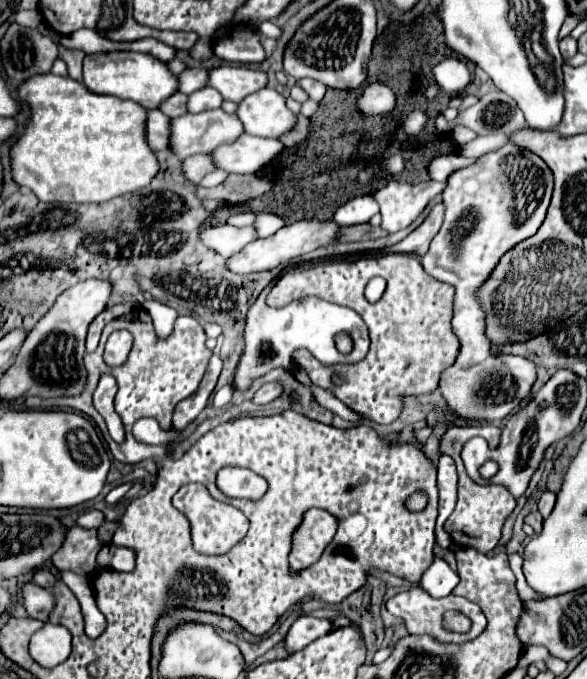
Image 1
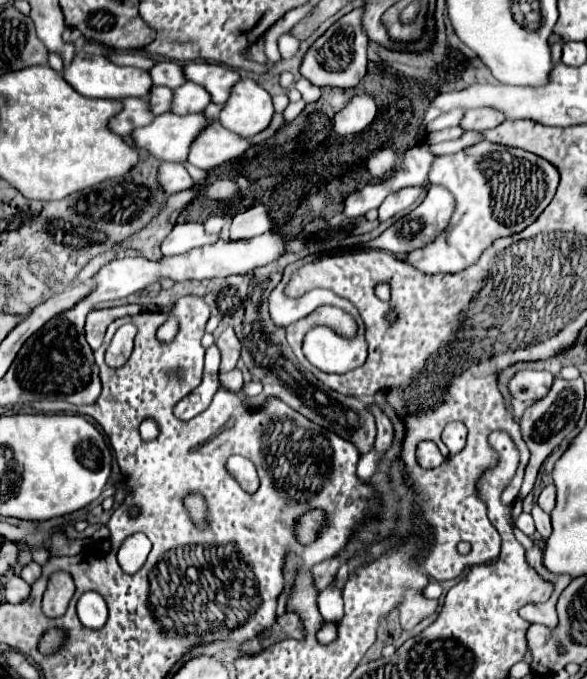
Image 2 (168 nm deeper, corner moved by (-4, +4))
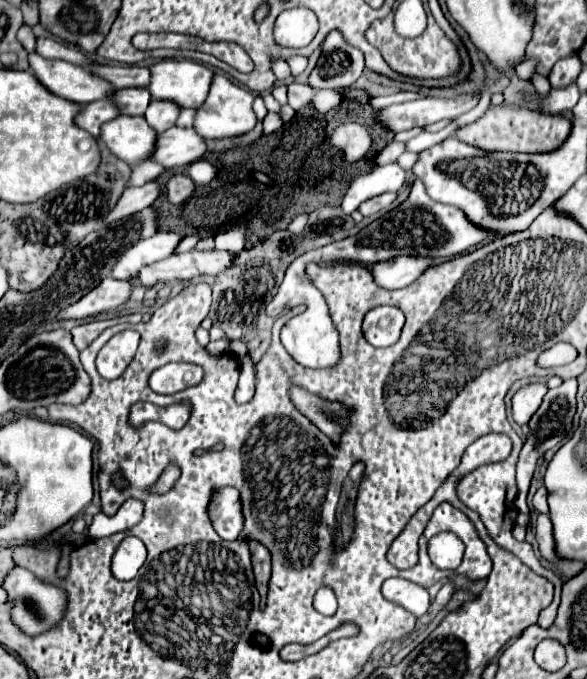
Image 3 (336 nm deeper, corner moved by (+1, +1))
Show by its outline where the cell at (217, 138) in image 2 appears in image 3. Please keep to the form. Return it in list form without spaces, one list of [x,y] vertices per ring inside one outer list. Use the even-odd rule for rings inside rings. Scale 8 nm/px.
[[[169,128],[157,136],[157,152],[151,160],[163,164],[165,168],[183,168],[207,154],[205,138],[197,134],[195,128]]]

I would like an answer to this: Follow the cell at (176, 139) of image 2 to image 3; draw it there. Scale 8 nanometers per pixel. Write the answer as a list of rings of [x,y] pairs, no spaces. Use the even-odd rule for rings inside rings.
[[[119,116],[111,120],[101,128],[101,138],[117,158],[131,166],[149,160],[157,144],[157,132],[143,116]]]

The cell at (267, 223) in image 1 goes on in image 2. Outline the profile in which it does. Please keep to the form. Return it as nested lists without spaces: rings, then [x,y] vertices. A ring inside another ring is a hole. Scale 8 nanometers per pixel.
[[[256,205],[245,211],[238,212],[233,218],[230,227],[230,240],[250,239],[254,235],[262,235],[270,231],[272,221],[266,213],[264,205]]]

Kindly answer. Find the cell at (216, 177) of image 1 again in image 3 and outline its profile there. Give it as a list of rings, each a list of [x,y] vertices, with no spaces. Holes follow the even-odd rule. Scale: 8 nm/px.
[[[147,160],[145,164],[137,164],[137,166],[133,166],[133,176],[131,176],[127,186],[141,186],[147,180],[155,180],[163,170],[165,168],[159,166],[157,162],[153,162],[153,160]]]

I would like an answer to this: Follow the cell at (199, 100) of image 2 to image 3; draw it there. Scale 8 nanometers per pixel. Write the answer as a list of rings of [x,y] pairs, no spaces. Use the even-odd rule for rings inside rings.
[[[155,100],[153,104],[149,104],[145,120],[149,120],[149,126],[155,128],[157,132],[165,132],[175,126],[179,112],[181,112],[179,104],[173,104],[171,100]]]

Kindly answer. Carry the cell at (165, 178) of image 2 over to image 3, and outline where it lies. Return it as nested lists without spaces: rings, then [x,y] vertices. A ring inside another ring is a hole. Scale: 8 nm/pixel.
[[[151,180],[139,188],[127,188],[117,204],[117,210],[109,212],[107,220],[113,222],[113,220],[119,220],[119,218],[127,218],[135,212],[141,212],[143,208],[151,206],[157,198],[159,198],[159,192],[161,192],[161,184]]]

